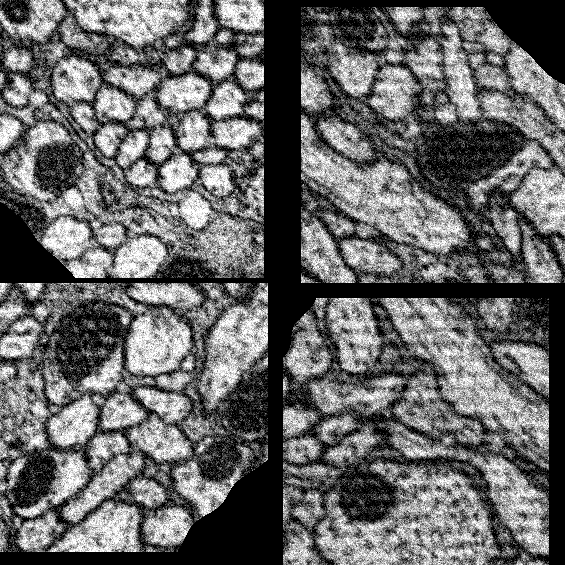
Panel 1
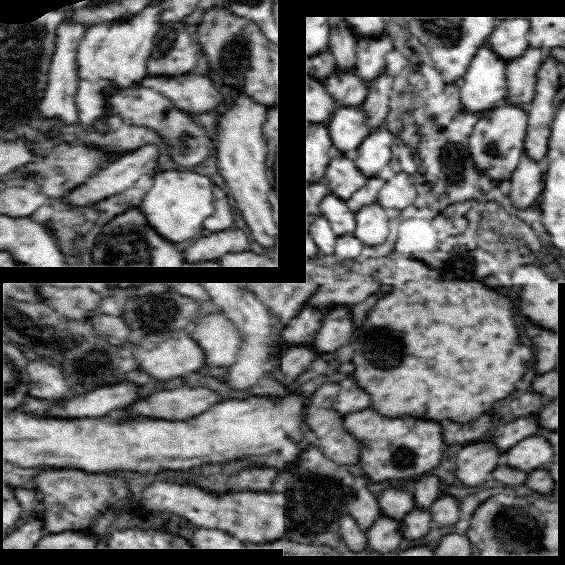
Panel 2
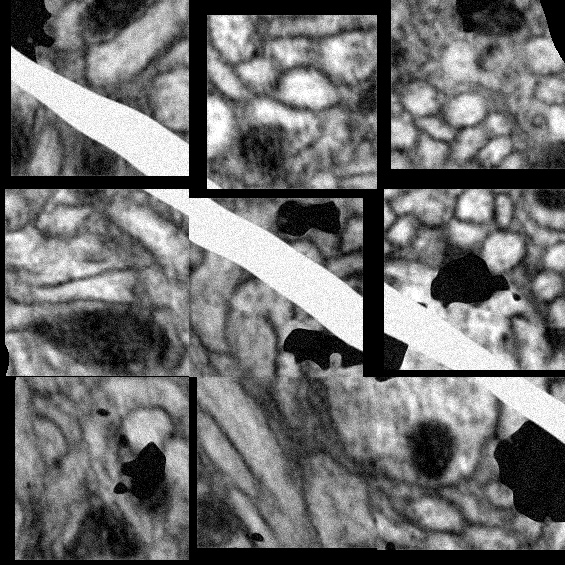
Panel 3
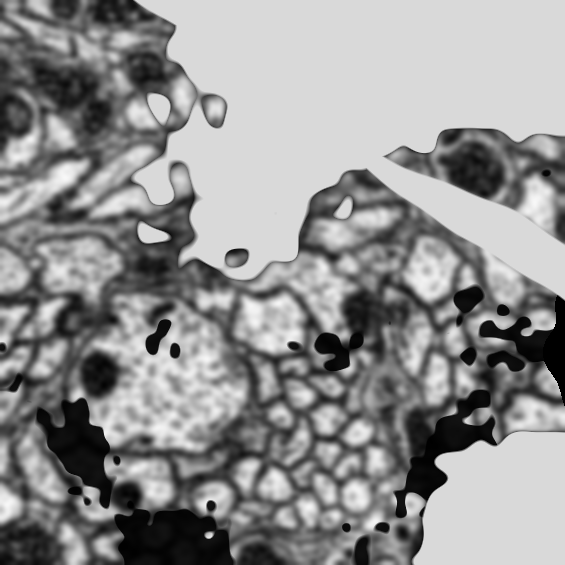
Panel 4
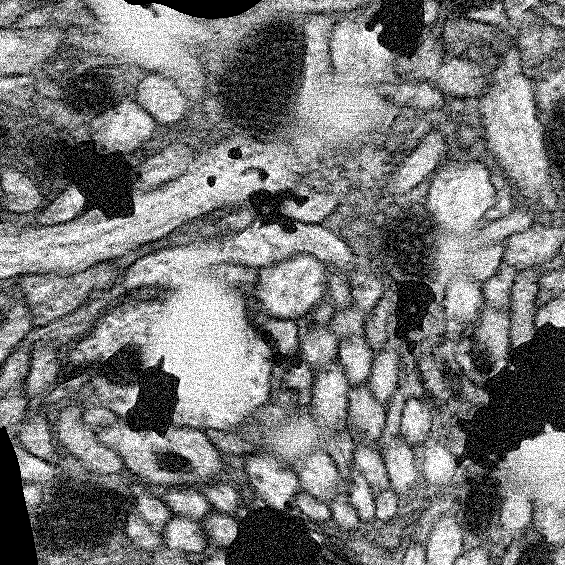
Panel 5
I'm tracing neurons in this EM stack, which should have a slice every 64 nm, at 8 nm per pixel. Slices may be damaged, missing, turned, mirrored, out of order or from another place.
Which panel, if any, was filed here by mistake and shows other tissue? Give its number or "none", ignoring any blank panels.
none

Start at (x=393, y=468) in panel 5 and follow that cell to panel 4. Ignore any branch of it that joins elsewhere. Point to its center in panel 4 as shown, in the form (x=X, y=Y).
(x=357, y=495)

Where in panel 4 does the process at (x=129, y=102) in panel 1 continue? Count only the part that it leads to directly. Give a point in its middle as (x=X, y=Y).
(x=275, y=486)

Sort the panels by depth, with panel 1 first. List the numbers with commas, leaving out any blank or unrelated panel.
1, 5, 2, 3, 4

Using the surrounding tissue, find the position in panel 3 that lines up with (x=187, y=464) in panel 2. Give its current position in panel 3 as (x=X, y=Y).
(x=256, y=405)

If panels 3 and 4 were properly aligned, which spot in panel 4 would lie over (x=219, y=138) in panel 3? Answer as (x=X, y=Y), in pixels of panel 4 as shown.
(x=418, y=274)

